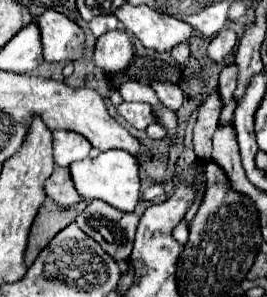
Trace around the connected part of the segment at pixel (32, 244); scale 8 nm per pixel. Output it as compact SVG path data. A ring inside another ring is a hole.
M44 200L44 204L40 206L36 220L30 228L30 236L28 236L28 246L26 246L26 254L24 254L24 262L26 266L32 266L32 262L36 260L36 256L40 254L40 250L68 224L72 224L76 220L76 216L86 208L86 202L78 202L74 206L60 208L58 204L54 204L52 200Z

